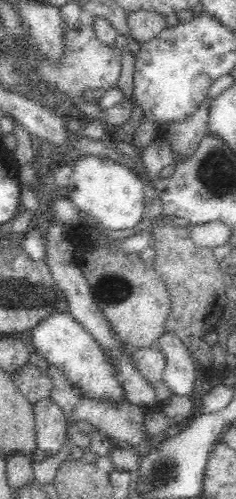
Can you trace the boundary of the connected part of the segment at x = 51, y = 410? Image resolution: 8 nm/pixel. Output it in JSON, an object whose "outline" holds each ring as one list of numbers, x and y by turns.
{"outline":[[51,400,36,403,35,414,35,444,43,451,44,459,55,457,65,443,65,417,63,411]]}

